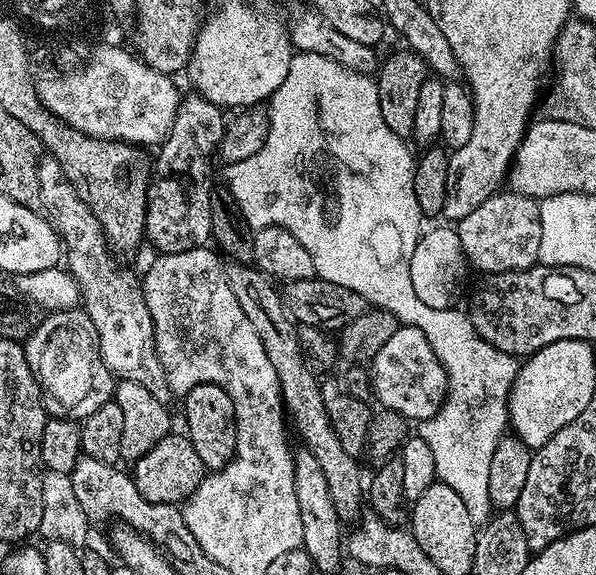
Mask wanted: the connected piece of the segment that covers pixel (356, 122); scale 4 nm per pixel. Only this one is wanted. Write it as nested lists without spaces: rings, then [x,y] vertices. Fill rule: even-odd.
[[[297,52],[290,63],[290,71],[286,71],[286,79],[282,79],[282,87],[278,87],[278,91],[272,93],[270,100],[267,102],[266,110],[268,134],[266,135],[265,145],[250,159],[242,159],[241,162],[233,164],[227,170],[229,173],[226,188],[234,195],[238,207],[251,229],[255,231],[265,229],[268,225],[280,225],[286,231],[290,231],[290,235],[294,235],[298,239],[298,243],[302,243],[302,247],[306,247],[306,251],[310,251],[310,259],[314,259],[316,277],[319,280],[338,283],[342,287],[350,287],[350,291],[358,291],[358,295],[365,297],[369,306],[390,311],[400,325],[413,325],[419,331],[425,333],[427,342],[430,343],[434,349],[434,354],[437,355],[442,367],[448,373],[448,394],[447,400],[434,417],[419,422],[418,436],[428,444],[430,451],[434,451],[434,467],[438,480],[443,485],[447,481],[452,481],[452,487],[456,485],[454,491],[460,489],[458,496],[462,498],[462,503],[466,503],[466,511],[470,511],[470,519],[477,527],[485,526],[494,513],[490,503],[490,491],[488,490],[490,459],[494,455],[494,447],[498,447],[498,439],[505,436],[506,430],[509,428],[508,396],[516,378],[518,361],[517,358],[511,357],[506,351],[498,351],[498,347],[486,343],[486,339],[482,339],[482,335],[478,335],[474,323],[468,318],[468,314],[463,308],[435,309],[434,307],[426,307],[426,303],[422,303],[412,293],[410,259],[414,259],[414,247],[419,243],[422,236],[422,228],[420,229],[422,214],[418,207],[418,195],[414,195],[416,161],[414,160],[414,153],[412,157],[411,151],[408,150],[409,142],[405,138],[394,135],[394,131],[390,131],[390,127],[386,127],[386,119],[382,119],[382,107],[380,106],[380,96],[375,80],[365,73],[350,71],[346,67],[342,67],[342,63],[334,63],[334,59],[330,59],[326,55]]]

